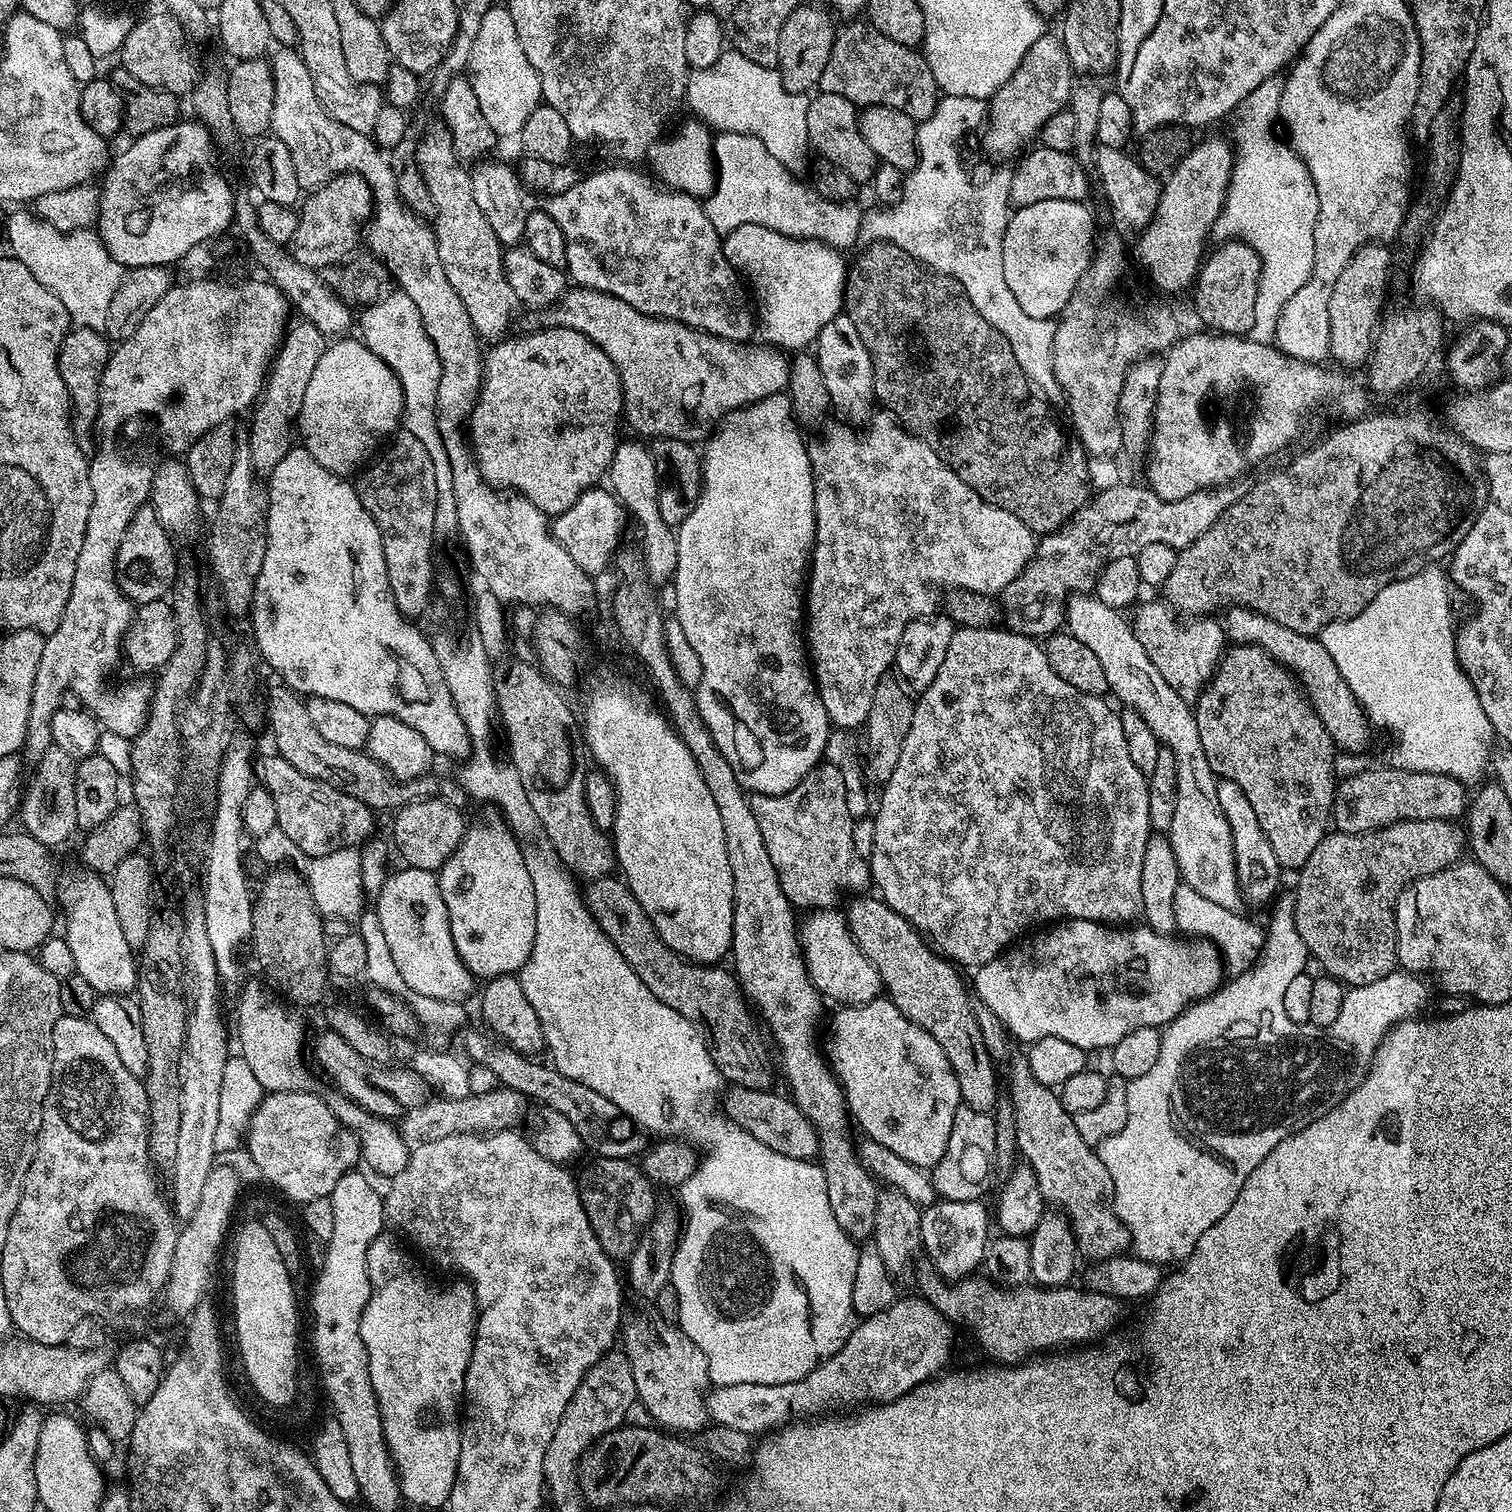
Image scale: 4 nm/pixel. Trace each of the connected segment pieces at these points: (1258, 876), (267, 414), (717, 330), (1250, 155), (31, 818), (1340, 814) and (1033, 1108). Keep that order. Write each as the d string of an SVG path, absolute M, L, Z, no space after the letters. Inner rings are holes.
M1217 779L1216 785L1218 806L1226 822L1230 822L1230 838L1234 846L1234 862L1236 878L1240 883L1240 895L1247 903L1249 900L1252 904L1264 904L1268 899L1269 903L1281 887L1279 884L1282 869L1278 858L1274 858L1274 850L1270 850L1270 842L1266 842L1266 834L1262 834L1262 825L1258 823L1258 818L1254 815L1242 786L1238 786L1233 780L1221 779Z
M300 318L297 321L296 325L293 323L285 331L270 365L262 395L251 413L252 429L248 432L246 443L252 465L260 478L268 477L274 466L278 466L278 462L282 462L282 458L286 458L286 454L294 447L294 433L298 428L302 398L306 398L306 385L310 383L310 374L314 374L314 366L318 366L318 358L322 358L326 347L326 333L308 320Z
M620 166L624 168L604 168L601 172L592 172L588 177L577 179L570 190L562 194L554 194L547 197L546 211L550 218L558 224L562 230L562 237L565 239L566 246L566 272L573 285L590 290L598 290L610 294L614 298L622 298L634 310L638 310L644 316L662 317L664 320L680 321L684 325L698 329L701 332L710 333L711 336L722 337L726 341L736 343L747 343L756 332L756 320L750 303L749 295L742 288L743 281L738 272L733 269L726 256L724 256L721 233L714 230L713 223L710 222L706 214L703 203L695 196L690 196L684 192L659 186L653 179L645 173L635 172L635 167Z
M1276 78L1262 82L1262 86L1255 88L1234 113L1236 140L1232 177L1224 209L1218 214L1214 229L1217 241L1242 240L1260 255L1260 282L1250 338L1263 344L1275 341L1282 306L1286 306L1290 297L1302 290L1312 276L1314 226L1318 218L1318 194L1310 170L1306 170L1291 146L1276 137L1281 87L1281 81Z
M55 746L47 748L35 761L36 777L24 792L24 801L18 804L18 816L23 831L30 833L38 842L57 846L68 840L77 831L76 811L74 810L74 782L76 781L77 761L66 750Z
M1365 767L1345 775L1332 794L1331 823L1335 831L1360 834L1375 832L1400 820L1450 820L1463 817L1470 796L1465 785L1446 772L1411 772L1409 768Z
M1027 1055L1015 1056L1010 1060L1012 1069L1008 1072L1008 1084L1012 1087L1010 1099L1016 1123L1016 1147L1019 1155L1034 1170L1034 1178L1038 1178L1038 1186L1045 1201L1068 1217L1072 1224L1072 1232L1076 1235L1076 1247L1083 1255L1085 1252L1089 1256L1089 1261L1099 1262L1127 1253L1130 1248L1128 1231L1112 1206L1114 1182L1110 1182L1110 1170L1106 1170L1099 1151L1093 1145L1087 1144L1082 1134L1078 1134L1075 1115L1068 1112L1059 1095L1042 1082L1038 1082L1038 1078L1034 1078L1034 1070L1030 1070Z

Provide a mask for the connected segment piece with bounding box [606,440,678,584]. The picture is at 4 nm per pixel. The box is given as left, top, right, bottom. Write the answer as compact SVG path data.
M640 440L619 441L611 458L611 465L606 473L606 480L615 498L625 507L625 511L636 518L641 524L642 550L641 555L645 561L645 572L654 584L667 583L676 572L678 560L678 546L675 529L663 521L662 514L658 512L657 490L659 480L649 447Z

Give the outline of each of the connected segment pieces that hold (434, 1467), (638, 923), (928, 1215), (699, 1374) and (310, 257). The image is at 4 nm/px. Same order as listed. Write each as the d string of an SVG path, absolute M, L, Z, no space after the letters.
M388 1235L374 1238L366 1254L372 1293L366 1302L366 1310L362 1310L360 1333L366 1346L370 1382L382 1414L382 1430L400 1478L403 1499L420 1508L443 1509L454 1486L460 1457L464 1375L476 1342L476 1292L464 1278L449 1284L431 1280L412 1261L411 1254L404 1252L403 1246Z
M615 875L598 876L589 884L592 885L586 890L583 889L582 892L585 908L596 919L600 929L608 935L610 942L614 942L614 946L618 946L618 954L622 954L622 958L634 970L634 974L638 974L638 978L642 978L646 990L650 990L650 994L654 994L654 998L666 1002L666 1006L678 1010L678 1014L682 1014L682 1018L686 1018L700 1031L701 1037L706 1041L710 1058L714 1062L714 1066L718 1066L721 1077L732 1086L771 1089L773 1087L772 1064L768 1061L768 1048L764 1045L763 1038L760 1037L761 1025L758 1022L756 1025L752 1018L752 1016L754 1017L753 1009L735 975L729 969L727 972L724 966L696 964L692 960L679 956L674 950L670 950L670 946L666 946L666 942L662 942L662 938L658 938L658 930L654 930L646 910L642 910L638 898L634 898L634 894L623 879L617 878Z
M943 1198L929 1204L920 1214L920 1243L923 1255L932 1259L939 1275L945 1281L955 1282L971 1276L984 1263L984 1249L988 1247L990 1208L983 1199L954 1202Z
M655 1314L632 1316L622 1324L622 1350L628 1355L630 1370L634 1370L634 1386L639 1407L644 1407L653 1416L661 1429L672 1434L700 1434L709 1427L706 1393L710 1388L706 1354L698 1350L696 1343L676 1324L667 1324Z
M340 173L307 196L297 213L298 226L287 249L296 262L307 268L324 270L324 267L342 261L355 248L362 227L371 219L372 191L356 173Z

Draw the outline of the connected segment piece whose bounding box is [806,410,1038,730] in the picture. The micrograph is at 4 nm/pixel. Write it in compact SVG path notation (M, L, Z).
M880 410L873 415L863 430L857 430L847 422L823 425L820 437L808 444L808 457L814 478L814 518L816 519L816 542L812 546L810 571L806 577L806 652L810 657L810 667L820 691L822 706L826 706L829 725L837 729L856 730L868 721L870 702L874 686L880 677L893 667L896 648L900 644L903 628L916 619L931 617L938 608L938 600L932 597L932 584L941 584L944 590L965 588L971 592L981 592L984 596L1003 593L1008 581L1018 578L1022 570L1032 560L1038 543L1037 533L1031 532L1022 518L1014 518L1010 510L1002 510L997 504L983 500L950 466L944 464L926 442L905 430L900 421L887 411Z

